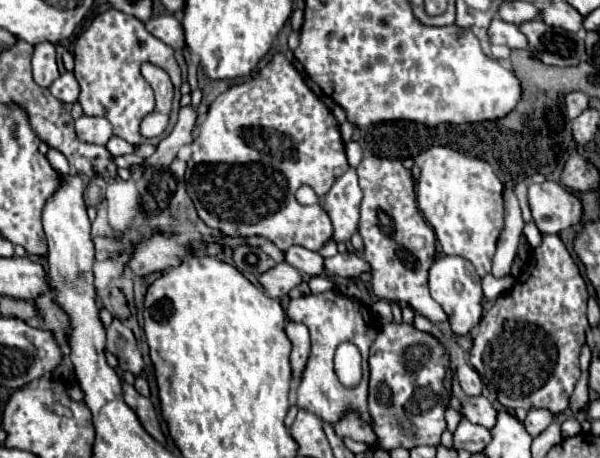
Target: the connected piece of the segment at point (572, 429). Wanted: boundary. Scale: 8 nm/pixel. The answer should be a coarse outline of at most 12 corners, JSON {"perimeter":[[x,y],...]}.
{"perimeter":[[578,419],[562,423],[562,437],[574,437],[582,433]]}

